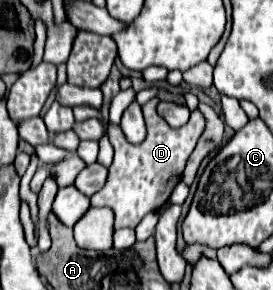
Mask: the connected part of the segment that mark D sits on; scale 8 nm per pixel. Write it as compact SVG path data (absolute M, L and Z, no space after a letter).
M150 99L144 105L144 121L148 127L148 135L140 145L132 145L126 141L120 127L108 125L108 137L114 147L114 161L108 167L108 177L104 187L90 197L90 203L96 207L110 207L114 211L114 229L134 227L140 219L152 211L158 211L170 197L174 185L180 181L184 165L190 153L196 147L204 131L204 117L196 109L190 115L190 121L180 129L168 127L168 123L156 113L158 99Z

